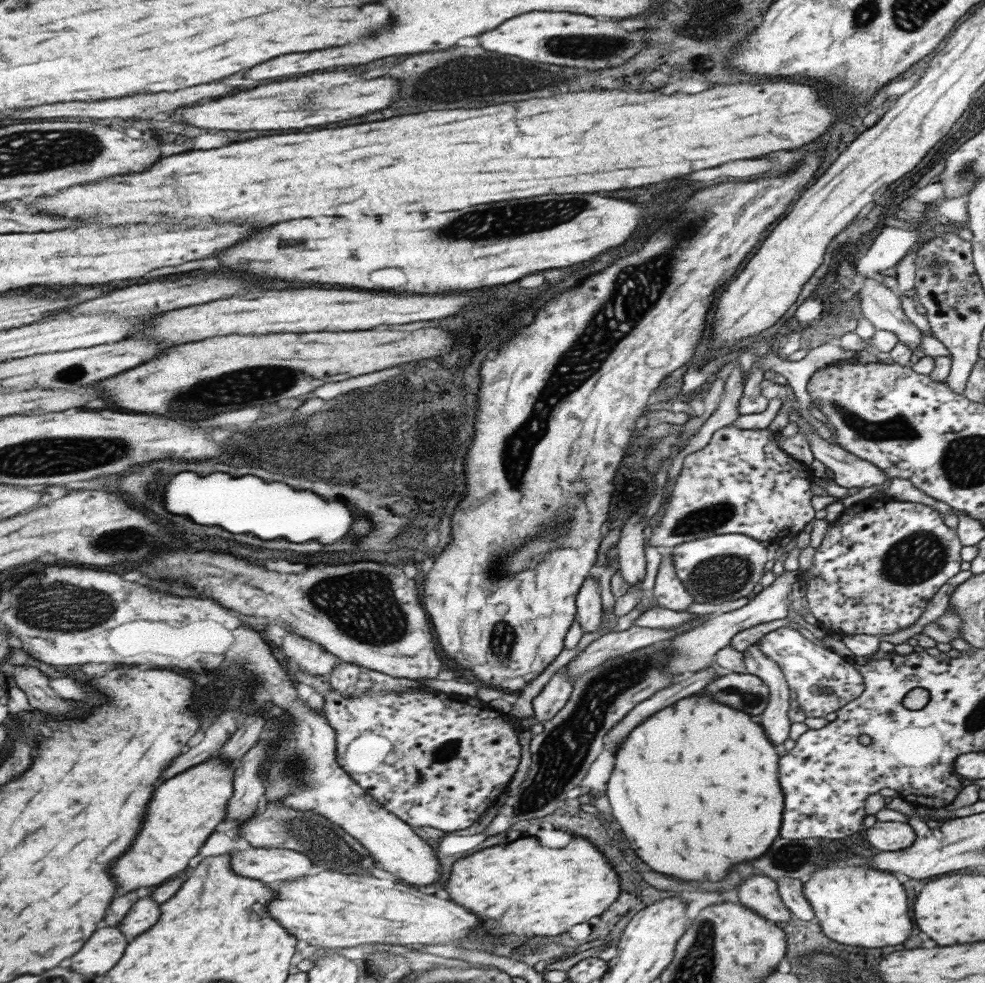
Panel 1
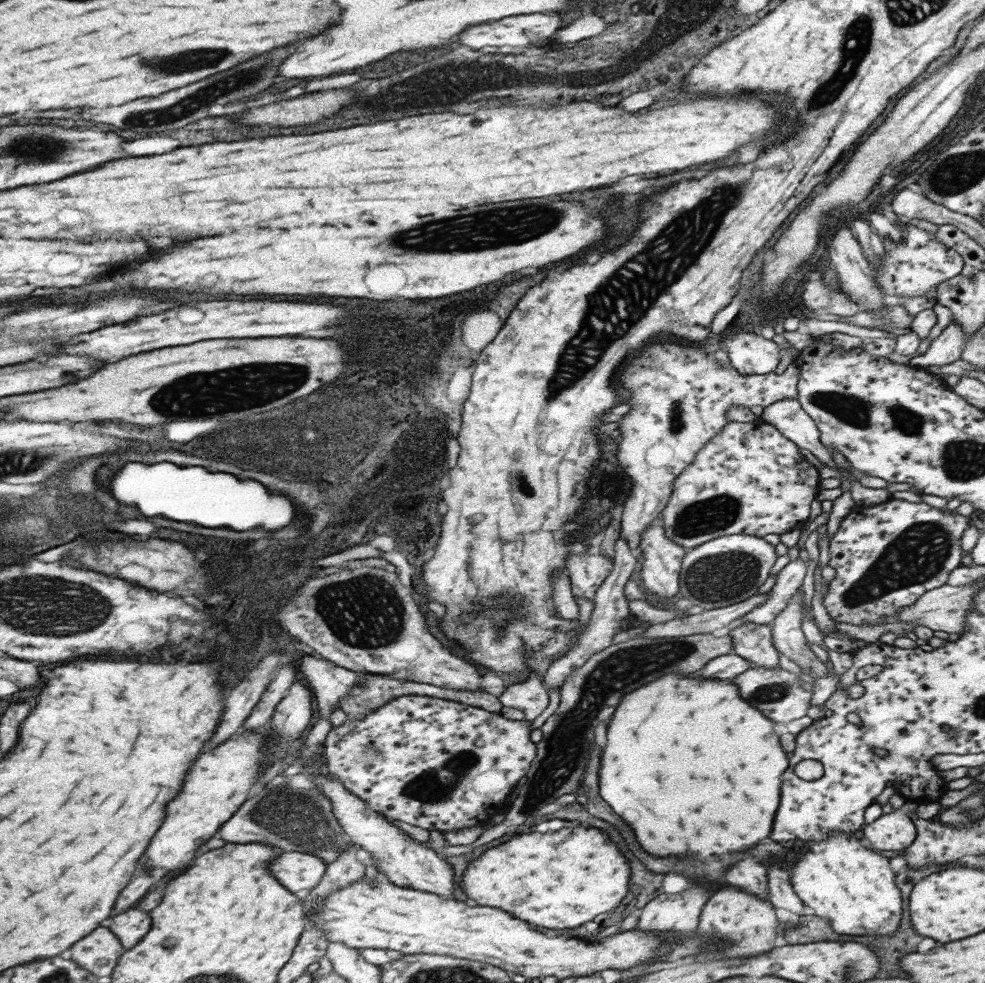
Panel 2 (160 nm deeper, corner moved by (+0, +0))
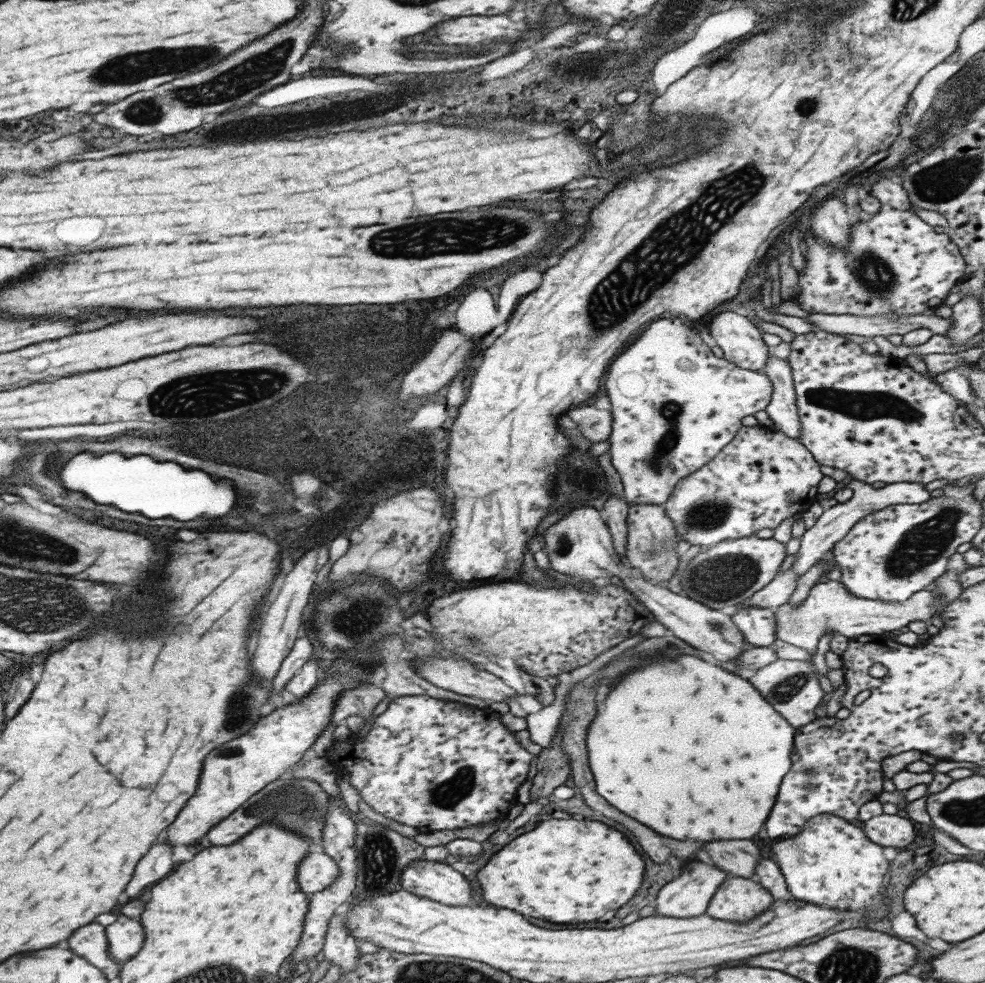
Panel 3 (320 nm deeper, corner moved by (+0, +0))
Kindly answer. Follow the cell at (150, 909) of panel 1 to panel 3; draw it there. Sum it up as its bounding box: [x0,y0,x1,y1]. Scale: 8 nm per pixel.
[105,916,143,963]

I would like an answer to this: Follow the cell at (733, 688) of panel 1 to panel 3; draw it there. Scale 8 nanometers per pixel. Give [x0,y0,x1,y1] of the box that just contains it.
[747,659,823,728]

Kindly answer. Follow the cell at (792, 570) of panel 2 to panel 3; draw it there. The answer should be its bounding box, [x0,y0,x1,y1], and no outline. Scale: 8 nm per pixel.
[792,479,930,576]

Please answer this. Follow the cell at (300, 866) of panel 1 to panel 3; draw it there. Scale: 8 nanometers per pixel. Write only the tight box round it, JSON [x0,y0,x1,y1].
[296,849,339,893]

